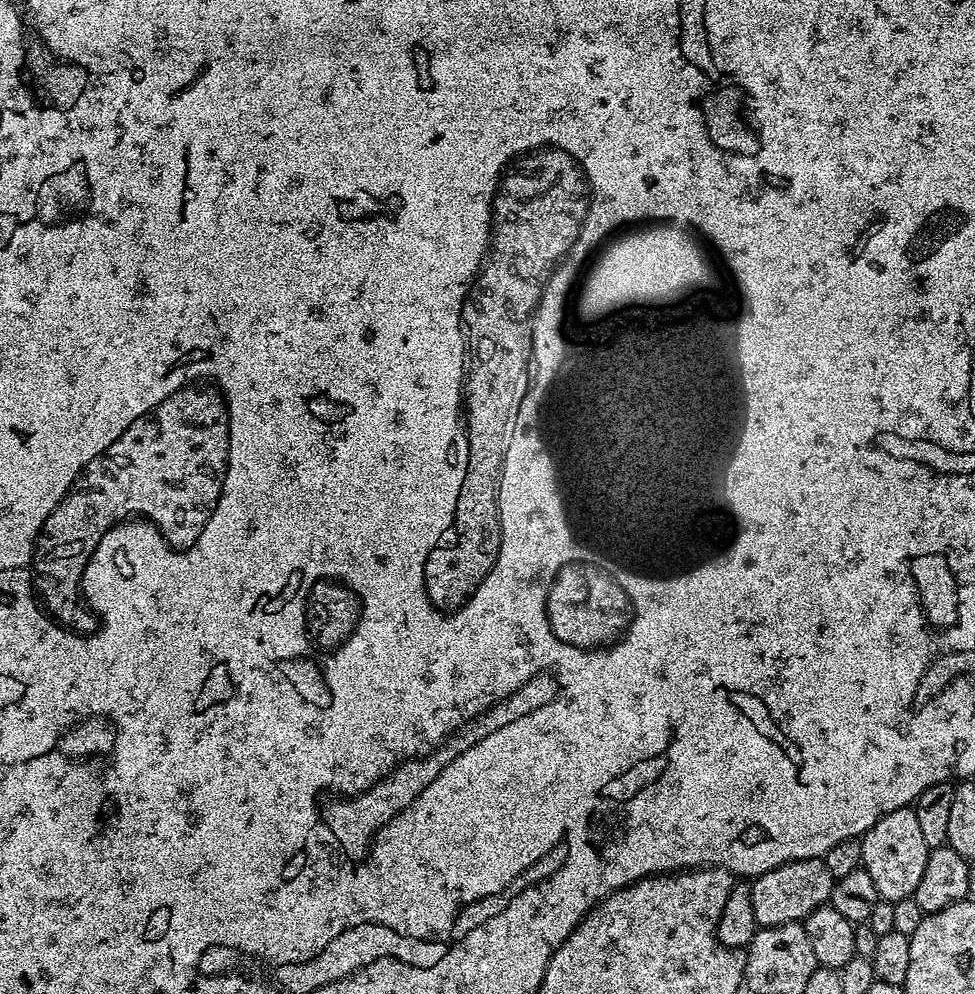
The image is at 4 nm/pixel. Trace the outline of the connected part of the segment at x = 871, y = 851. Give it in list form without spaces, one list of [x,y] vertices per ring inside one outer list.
[[[906,807],[886,814],[859,837],[858,843],[862,846],[861,865],[866,874],[870,874],[874,890],[878,890],[882,900],[895,902],[915,897],[918,882],[922,882],[922,874],[926,872],[930,851],[926,846],[926,838],[922,838],[916,811]]]

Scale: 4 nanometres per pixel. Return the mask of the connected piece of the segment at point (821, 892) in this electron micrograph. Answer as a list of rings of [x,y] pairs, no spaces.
[[[823,859],[786,862],[751,881],[750,902],[754,902],[754,918],[761,928],[799,924],[814,910],[832,898],[832,875],[826,870]]]

